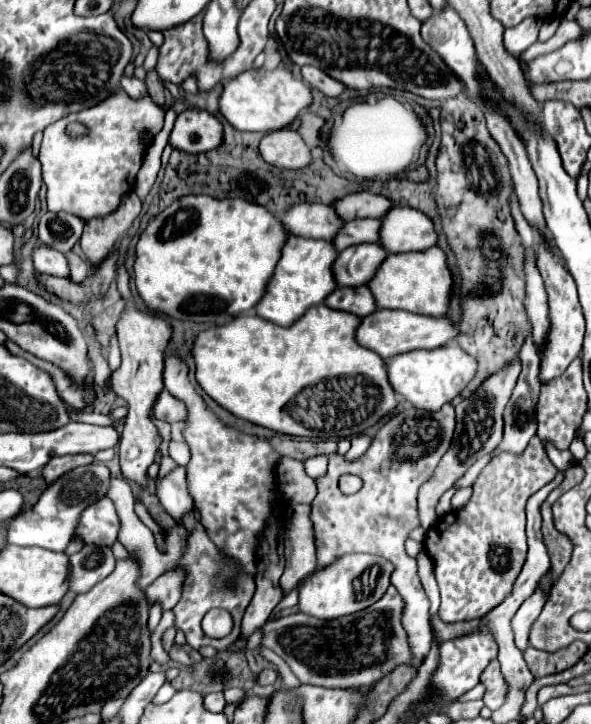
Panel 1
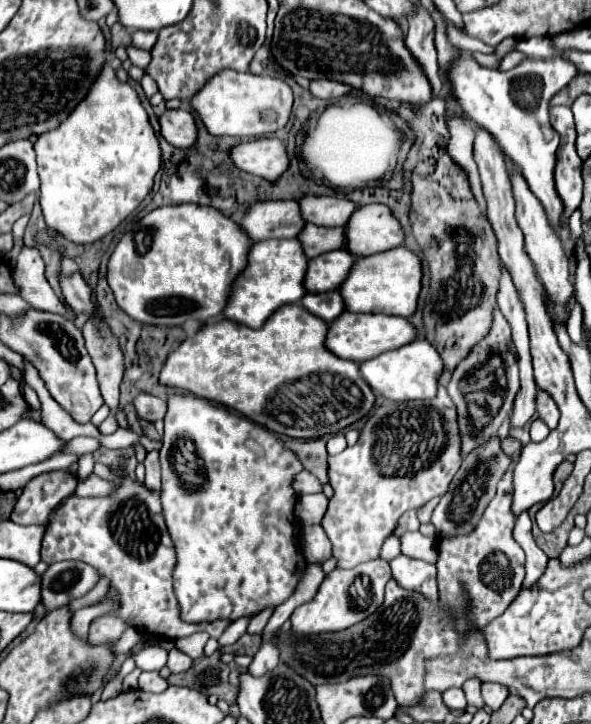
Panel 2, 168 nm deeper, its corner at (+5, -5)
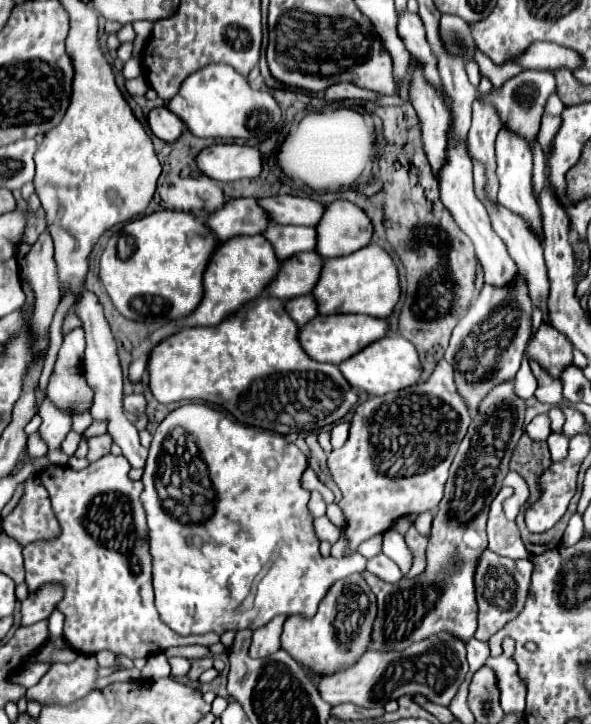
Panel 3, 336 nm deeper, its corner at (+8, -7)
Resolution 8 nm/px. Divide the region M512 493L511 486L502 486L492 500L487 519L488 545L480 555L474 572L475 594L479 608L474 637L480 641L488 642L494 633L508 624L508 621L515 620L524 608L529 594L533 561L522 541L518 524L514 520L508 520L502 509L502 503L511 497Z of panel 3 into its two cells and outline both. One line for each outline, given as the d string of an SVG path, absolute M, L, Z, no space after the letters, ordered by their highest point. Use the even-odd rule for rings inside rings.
M502 486L492 500L487 519L487 548L512 560L528 559L531 555L522 541L518 524L514 520L508 520L502 509L502 503L511 497L512 493L511 486Z
M485 548L474 572L475 594L479 608L474 634L476 639L488 642L494 633L508 624L508 621L515 620L516 616L519 616L529 594L533 568L531 558L512 560L510 557L502 557L493 553L492 549Z

